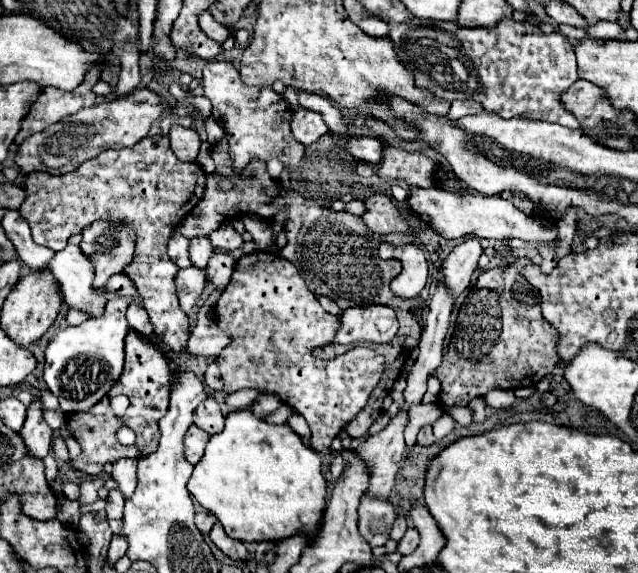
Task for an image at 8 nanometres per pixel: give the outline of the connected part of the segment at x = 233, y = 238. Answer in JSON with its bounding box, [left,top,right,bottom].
[209,224,243,250]

